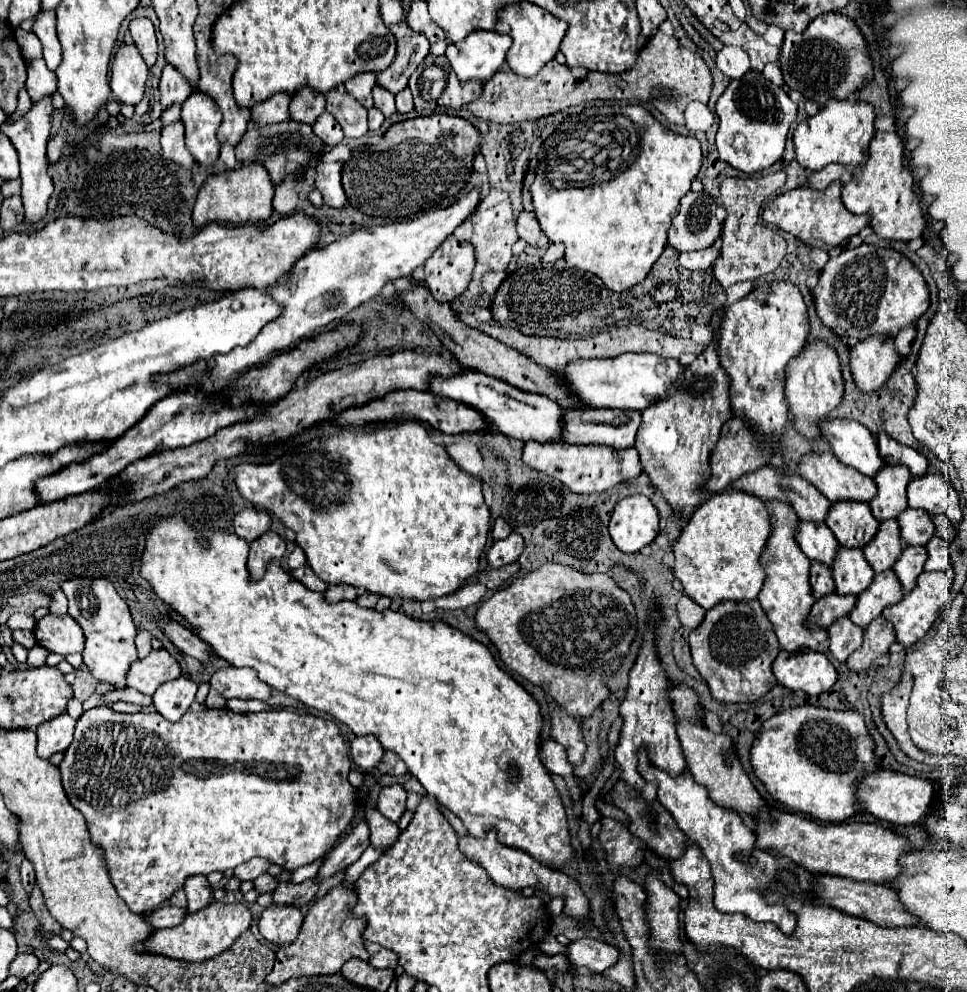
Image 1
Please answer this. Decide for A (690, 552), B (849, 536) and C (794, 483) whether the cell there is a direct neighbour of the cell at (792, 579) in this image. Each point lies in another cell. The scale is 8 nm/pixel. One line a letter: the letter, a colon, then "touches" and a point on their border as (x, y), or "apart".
A: touches (763, 548)
B: apart
C: touches (786, 502)

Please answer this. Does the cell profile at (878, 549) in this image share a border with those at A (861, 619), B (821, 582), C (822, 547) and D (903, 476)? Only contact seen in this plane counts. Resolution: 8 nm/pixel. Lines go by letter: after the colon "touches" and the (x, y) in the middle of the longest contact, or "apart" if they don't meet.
A: touches (883, 570)
B: apart
C: apart
D: touches (888, 519)

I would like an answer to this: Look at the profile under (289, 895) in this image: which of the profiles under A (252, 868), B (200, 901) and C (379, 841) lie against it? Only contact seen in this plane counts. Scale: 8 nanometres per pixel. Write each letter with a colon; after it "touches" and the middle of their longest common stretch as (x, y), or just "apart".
A: apart
B: apart
C: apart

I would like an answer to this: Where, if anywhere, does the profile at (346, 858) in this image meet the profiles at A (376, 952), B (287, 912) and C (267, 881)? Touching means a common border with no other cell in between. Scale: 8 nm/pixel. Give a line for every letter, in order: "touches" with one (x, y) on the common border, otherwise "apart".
A: apart
B: apart
C: apart

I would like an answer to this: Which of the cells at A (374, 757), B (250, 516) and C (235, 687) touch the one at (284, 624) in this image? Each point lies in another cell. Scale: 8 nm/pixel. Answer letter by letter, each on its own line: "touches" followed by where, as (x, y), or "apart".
A: touches (374, 736)
B: touches (241, 538)
C: touches (256, 674)

